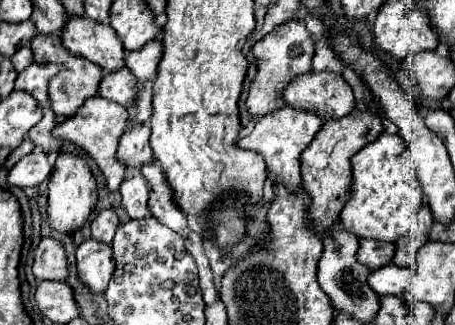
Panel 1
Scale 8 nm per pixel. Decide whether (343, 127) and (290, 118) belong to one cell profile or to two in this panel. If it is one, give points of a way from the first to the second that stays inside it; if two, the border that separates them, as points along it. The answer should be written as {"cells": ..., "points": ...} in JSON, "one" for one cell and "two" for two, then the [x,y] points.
{"cells":"two","points":[[300,186],[302,183],[301,155],[311,144],[319,129],[321,129],[324,120]]}

